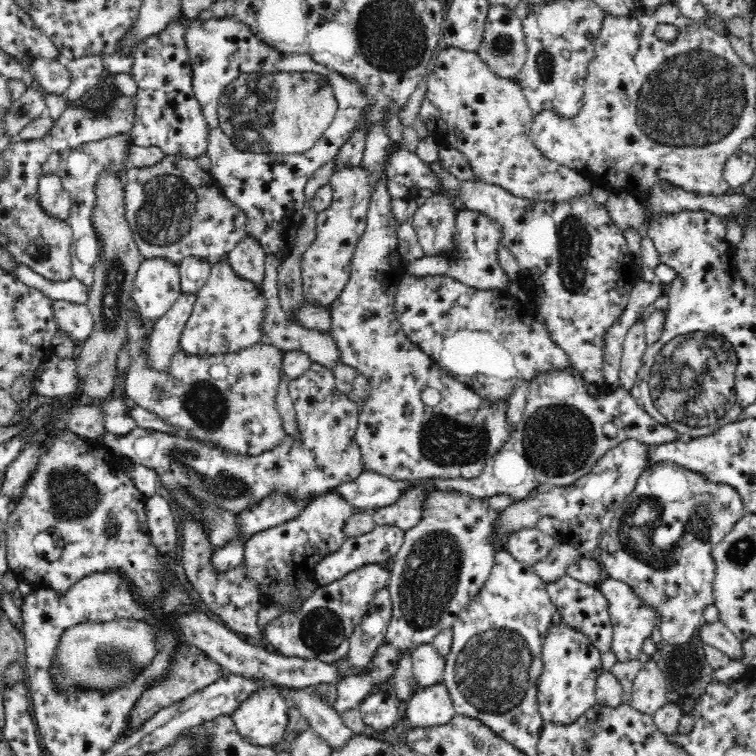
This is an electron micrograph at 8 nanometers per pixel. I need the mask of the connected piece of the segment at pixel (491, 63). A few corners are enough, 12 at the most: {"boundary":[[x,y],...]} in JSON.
{"boundary":[[490,5],[477,54],[515,80],[527,45],[514,11]]}

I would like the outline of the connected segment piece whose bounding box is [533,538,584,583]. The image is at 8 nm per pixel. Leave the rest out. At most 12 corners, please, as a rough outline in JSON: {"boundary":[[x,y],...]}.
{"boundary":[[561,540],[533,564],[547,583],[566,575],[584,554]]}

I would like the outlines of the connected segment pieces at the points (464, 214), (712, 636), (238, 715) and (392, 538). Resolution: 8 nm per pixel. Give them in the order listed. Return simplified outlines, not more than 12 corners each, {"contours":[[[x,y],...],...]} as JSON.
{"contours":[[[479,211],[455,218],[452,248],[406,273],[507,290],[500,229]],[[722,622],[698,628],[698,639],[728,658],[742,658],[742,643]],[[262,688],[230,716],[248,743],[284,738],[290,707]],[[376,525],[316,564],[326,585],[365,564],[385,564],[405,532]]]}

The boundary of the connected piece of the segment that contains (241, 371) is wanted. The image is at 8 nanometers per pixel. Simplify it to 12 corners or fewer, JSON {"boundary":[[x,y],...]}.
{"boundary":[[130,320],[126,396],[255,457],[284,442],[279,348],[258,341],[168,372]]}

